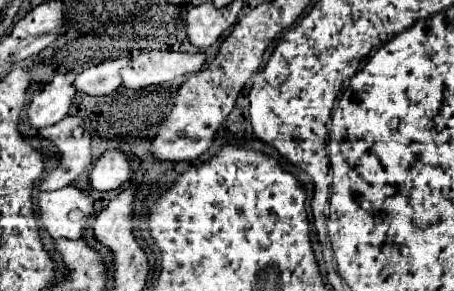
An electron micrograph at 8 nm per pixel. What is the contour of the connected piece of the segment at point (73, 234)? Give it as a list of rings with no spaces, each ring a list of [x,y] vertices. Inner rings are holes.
[[[65,187],[37,197],[41,227],[51,239],[79,239],[95,211],[95,199],[77,187]]]

